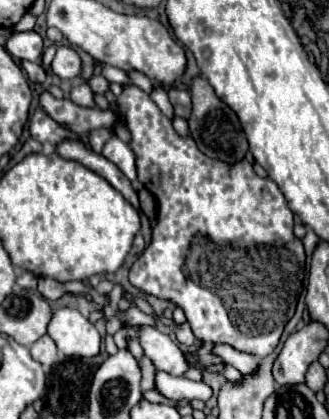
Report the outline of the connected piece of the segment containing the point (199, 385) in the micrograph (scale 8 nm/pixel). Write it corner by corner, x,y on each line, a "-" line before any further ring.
157,372
157,390
177,402
177,400
193,400
193,398
199,398
199,400
209,400
213,396
213,390
211,386
207,386
205,382
193,382
193,380
187,380
187,378
179,378
179,376
171,376
167,372

